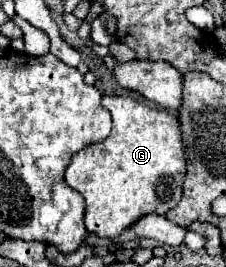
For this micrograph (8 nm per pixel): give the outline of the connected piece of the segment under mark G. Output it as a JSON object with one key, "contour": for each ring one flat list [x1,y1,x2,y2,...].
{"contour":[[104,96,102,104,112,114,112,132,104,142,86,146,76,158,72,158,66,168,66,182,86,200,86,228,100,238,116,238,142,216,166,214,180,202,184,182,184,144,178,118,162,108,148,106,130,96]]}

